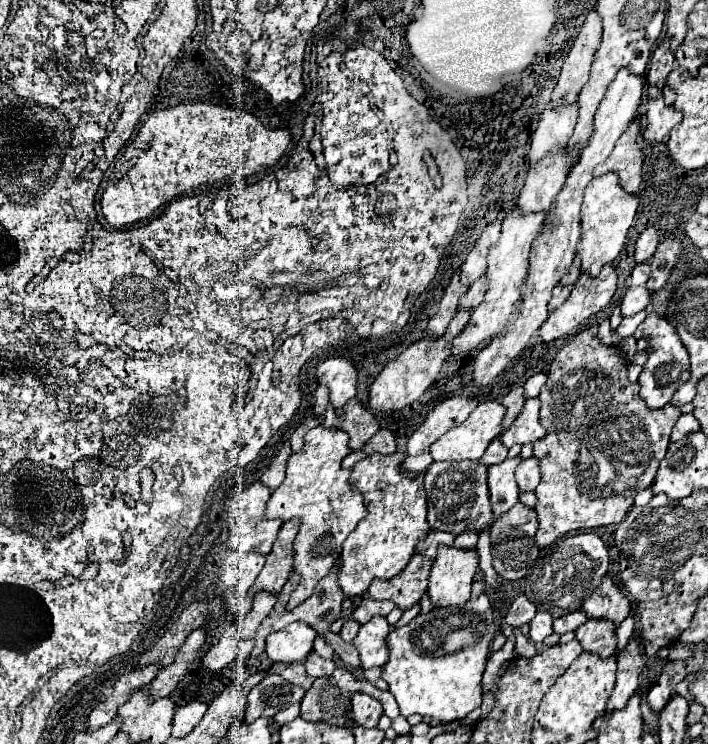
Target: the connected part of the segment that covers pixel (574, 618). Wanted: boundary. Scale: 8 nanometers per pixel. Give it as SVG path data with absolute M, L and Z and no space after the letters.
M582 611L568 613L568 615L564 615L564 617L560 617L560 619L554 621L554 633L564 635L564 633L568 633L568 631L576 631L576 629L578 629L582 623L586 623L586 621L588 621L588 617L586 617Z

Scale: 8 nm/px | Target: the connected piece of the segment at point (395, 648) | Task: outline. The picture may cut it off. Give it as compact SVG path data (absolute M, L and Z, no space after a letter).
M480 595L476 601L468 601L460 607L448 607L430 611L428 615L416 615L406 627L394 629L388 635L390 659L382 669L382 679L388 683L390 693L394 695L400 715L410 717L414 713L436 719L436 721L454 721L472 713L482 703L482 673L490 653L490 643L498 631L496 617L490 605L488 595Z

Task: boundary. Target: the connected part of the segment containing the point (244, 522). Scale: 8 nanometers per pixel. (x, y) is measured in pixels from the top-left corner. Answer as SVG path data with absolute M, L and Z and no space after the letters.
M256 481L234 499L227 499L226 515L228 515L228 523L230 523L230 541L228 541L228 545L230 545L231 550L258 551L262 555L270 553L272 543L278 535L278 529L280 529L282 521L278 521L278 519L276 521L262 521L268 497L270 497L270 489Z

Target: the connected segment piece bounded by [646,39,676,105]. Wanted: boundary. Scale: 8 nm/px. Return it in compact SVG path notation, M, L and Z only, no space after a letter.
M662 39L656 49L652 51L650 55L650 69L648 69L648 83L650 85L656 85L662 89L664 93L664 103L666 105L672 105L674 103L674 91L668 91L666 89L666 77L668 73L674 69L674 55L670 51L670 41L668 39Z

